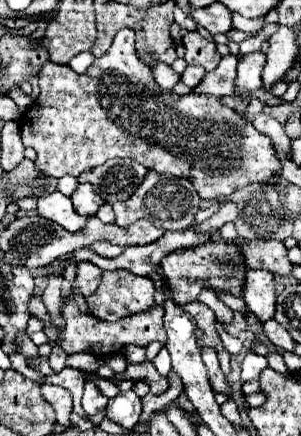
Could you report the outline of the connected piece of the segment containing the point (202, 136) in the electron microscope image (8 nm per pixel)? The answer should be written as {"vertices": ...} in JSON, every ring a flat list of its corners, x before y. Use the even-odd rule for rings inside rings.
{"vertices":[[121,29,115,39,113,39,113,45,109,47,109,51,95,59,93,65,89,67,89,71,85,71,83,75,71,71,67,65,57,65,57,63,45,63,45,67,41,69,41,97,37,97,37,101,23,113,23,121,21,121,21,137,23,137,23,143,27,147,33,147,37,151,37,167,45,173,45,175,51,175,51,177,63,177,63,175,73,175,77,177,79,173,87,171,87,169,93,169,113,157,129,157,129,159,135,159,139,161,141,165,145,165,147,169,153,169,157,173,169,173,173,177,185,177,189,179,193,185,195,185,195,191,199,193,201,199,205,201,211,201,211,199,227,199,231,193,243,189,245,185,249,183,267,183,269,179,275,179,281,175,281,157,277,155,277,149,273,147,273,141,259,133,243,115,235,113,233,109,225,107,221,103,219,97,213,97,213,95,201,95,201,93,187,93,187,95,177,95,175,91,163,91,153,75,151,75,151,69,137,57,135,53,135,33,131,29]]}

